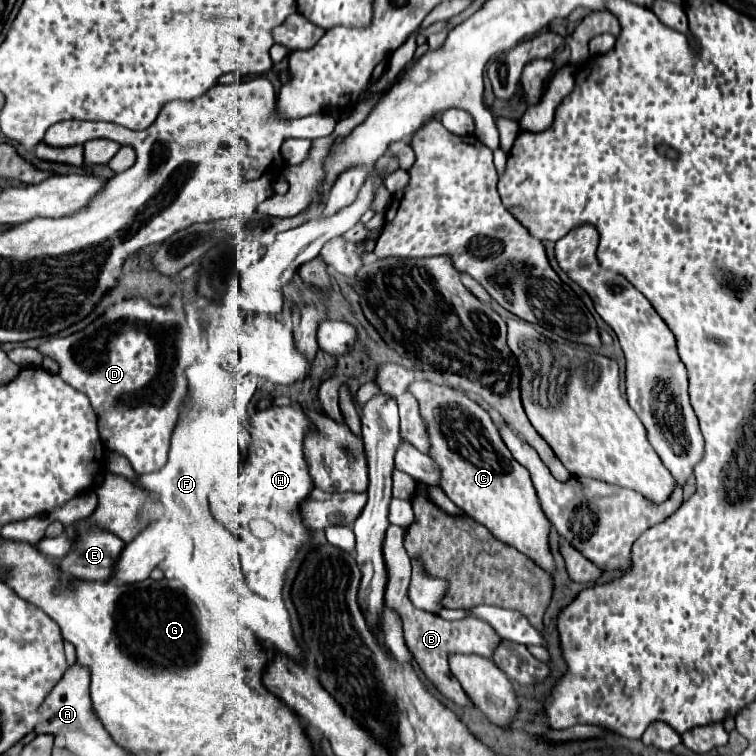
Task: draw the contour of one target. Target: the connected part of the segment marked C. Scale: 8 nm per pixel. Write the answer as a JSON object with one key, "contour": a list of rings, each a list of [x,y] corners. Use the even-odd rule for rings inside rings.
{"contour":[[[417,379],[409,385],[409,391],[421,407],[421,419],[429,429],[429,457],[441,471],[439,487],[445,495],[461,507],[461,511],[485,525],[493,537],[515,547],[541,569],[551,573],[555,569],[553,555],[549,551],[549,529],[529,473],[513,459],[501,435],[485,409],[471,401],[465,393],[447,385],[435,385],[425,379]]]}

